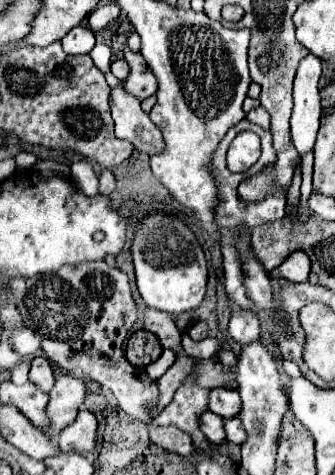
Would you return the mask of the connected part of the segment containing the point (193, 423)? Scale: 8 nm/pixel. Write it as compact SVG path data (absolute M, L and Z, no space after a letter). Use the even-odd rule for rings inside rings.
M193 382L183 384L177 392L175 398L167 404L167 408L163 408L163 412L159 412L159 416L153 418L155 426L177 426L183 432L193 436L193 442L197 448L201 450L211 450L213 444L207 442L207 438L203 436L203 432L197 426L199 416L207 410L207 394L209 388L199 388Z

